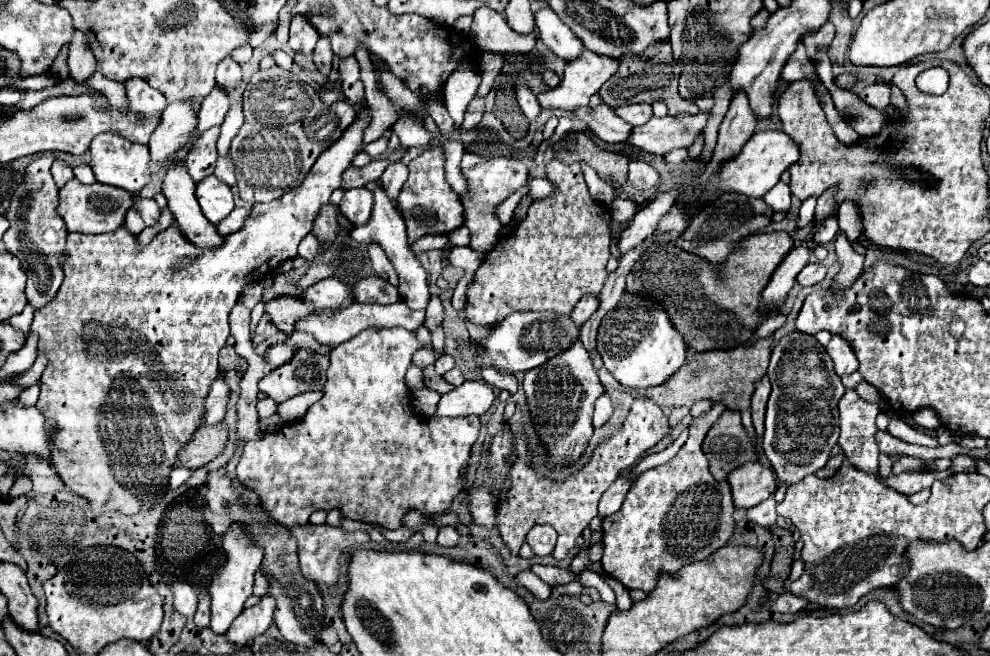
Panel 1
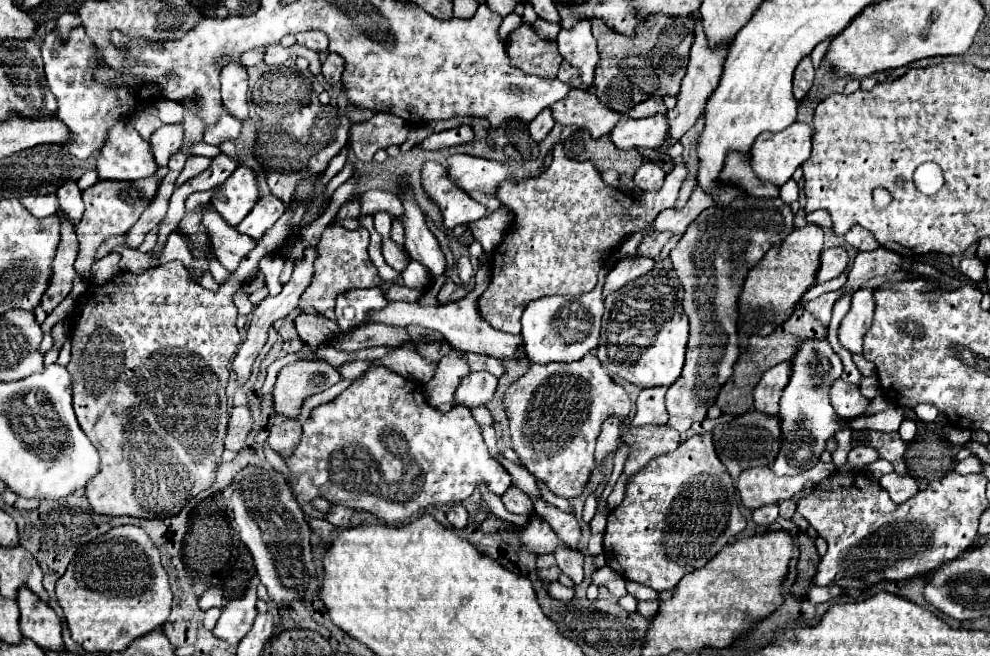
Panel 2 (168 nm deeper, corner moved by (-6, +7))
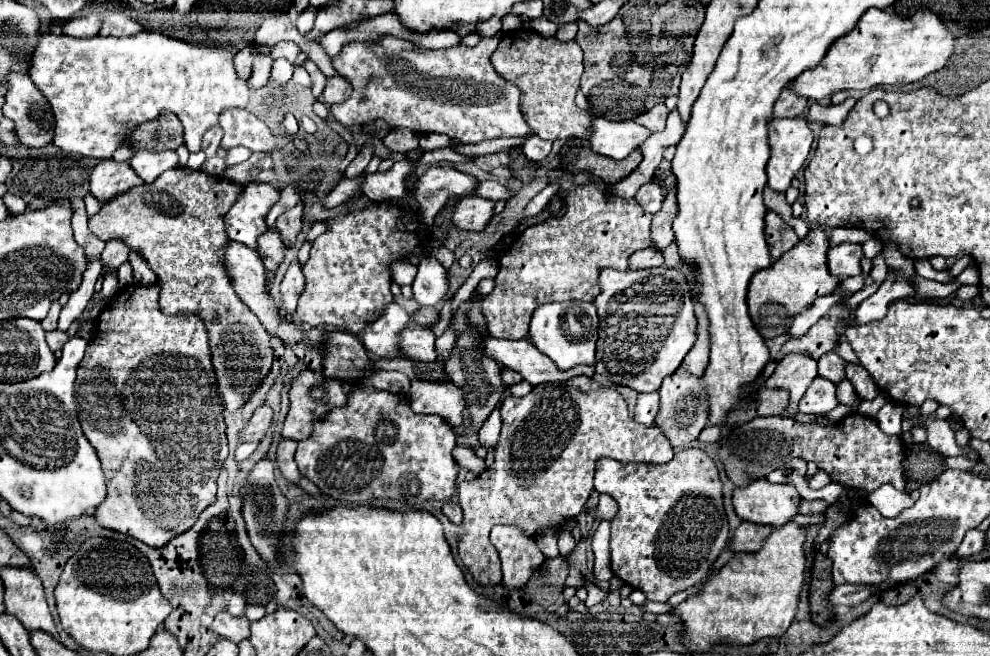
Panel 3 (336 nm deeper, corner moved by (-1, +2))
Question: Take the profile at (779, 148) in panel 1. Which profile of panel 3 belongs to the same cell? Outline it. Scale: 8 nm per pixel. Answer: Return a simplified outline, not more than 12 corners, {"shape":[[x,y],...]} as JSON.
{"shape":[[801,116],[769,122],[767,186],[785,192],[813,144]]}

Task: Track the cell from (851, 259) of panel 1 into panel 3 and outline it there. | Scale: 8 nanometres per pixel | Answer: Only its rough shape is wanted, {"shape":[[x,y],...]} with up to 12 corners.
{"shape":[[849,380],[837,384],[837,400],[857,410],[861,400]]}

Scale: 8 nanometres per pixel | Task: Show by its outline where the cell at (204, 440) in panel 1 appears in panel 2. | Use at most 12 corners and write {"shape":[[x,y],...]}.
{"shape":[[246,405],[234,407],[226,431],[226,447],[240,451],[252,429]]}

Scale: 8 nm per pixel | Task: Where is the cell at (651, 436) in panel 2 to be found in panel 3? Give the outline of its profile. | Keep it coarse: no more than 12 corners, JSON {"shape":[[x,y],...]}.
{"shape":[[617,390],[501,402],[495,462],[457,482],[457,550],[497,586],[495,524],[577,518],[599,458],[667,464]]}

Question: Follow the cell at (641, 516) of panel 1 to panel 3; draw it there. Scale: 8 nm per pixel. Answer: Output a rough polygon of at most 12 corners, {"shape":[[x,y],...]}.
{"shape":[[601,458],[611,570],[651,602],[727,544],[717,466]]}

